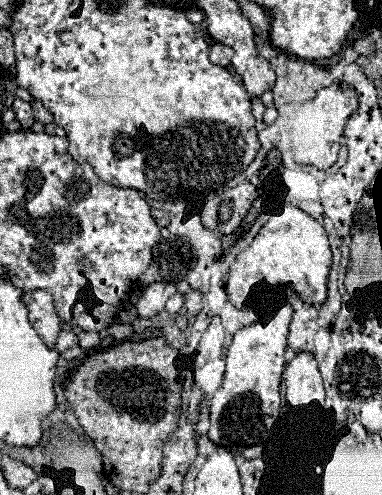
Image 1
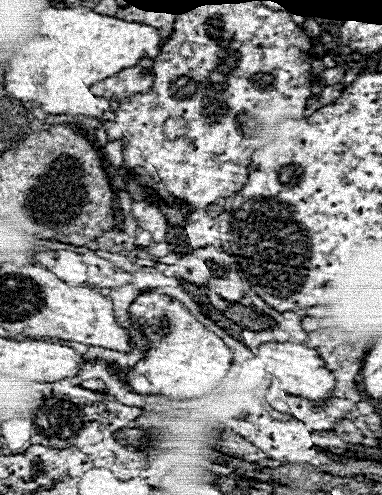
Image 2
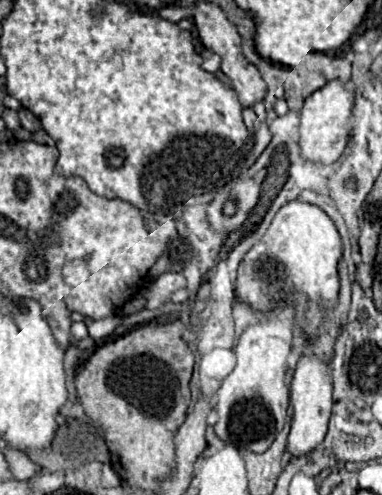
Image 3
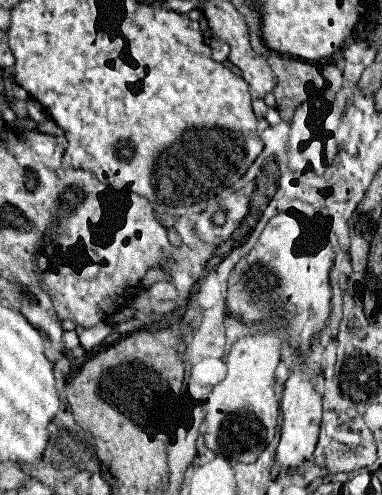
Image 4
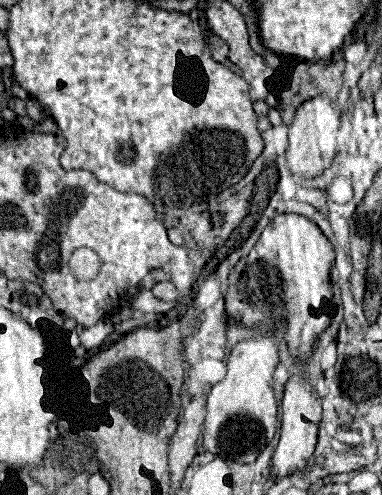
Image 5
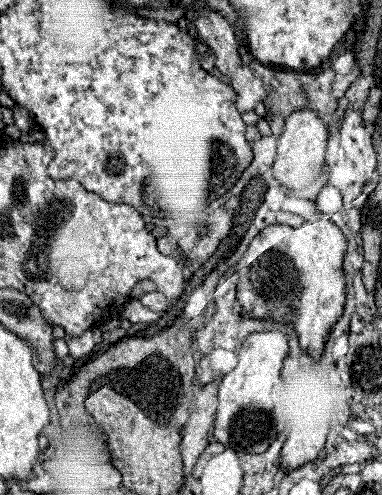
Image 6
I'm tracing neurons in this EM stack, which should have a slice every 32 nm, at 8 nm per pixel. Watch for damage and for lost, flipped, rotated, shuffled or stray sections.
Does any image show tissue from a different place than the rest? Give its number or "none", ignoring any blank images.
none

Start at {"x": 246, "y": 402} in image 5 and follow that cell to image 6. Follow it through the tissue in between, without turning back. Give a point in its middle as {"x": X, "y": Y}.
{"x": 252, "y": 400}

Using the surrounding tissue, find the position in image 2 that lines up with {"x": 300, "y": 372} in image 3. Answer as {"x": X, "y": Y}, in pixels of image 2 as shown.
{"x": 58, "y": 350}

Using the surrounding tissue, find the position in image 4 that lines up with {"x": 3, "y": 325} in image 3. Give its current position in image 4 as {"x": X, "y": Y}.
{"x": 12, "y": 316}

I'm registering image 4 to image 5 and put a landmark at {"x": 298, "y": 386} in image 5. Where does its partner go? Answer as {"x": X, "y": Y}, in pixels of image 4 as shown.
{"x": 298, "y": 386}

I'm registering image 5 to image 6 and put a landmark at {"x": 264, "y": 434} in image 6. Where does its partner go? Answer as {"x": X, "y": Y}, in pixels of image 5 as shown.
{"x": 253, "y": 444}

